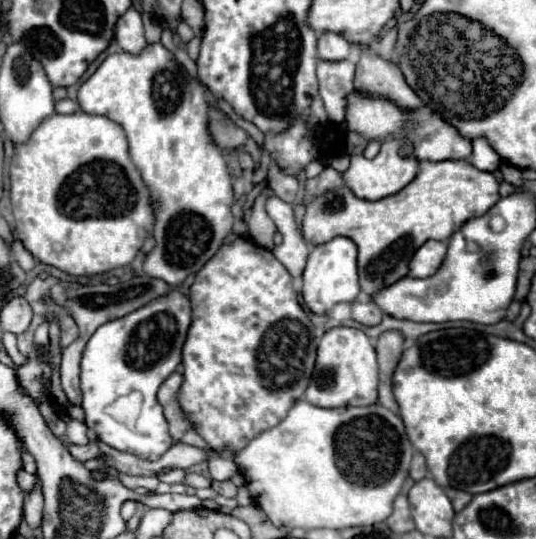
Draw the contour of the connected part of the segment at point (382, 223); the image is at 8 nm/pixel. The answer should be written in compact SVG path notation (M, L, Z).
M422 161L414 181L386 199L370 203L350 195L348 187L336 187L318 199L310 199L302 233L316 245L340 235L350 237L358 245L360 287L372 295L406 275L408 261L422 243L428 239L446 241L458 223L484 215L498 199L498 181L492 173L478 171L468 161Z

